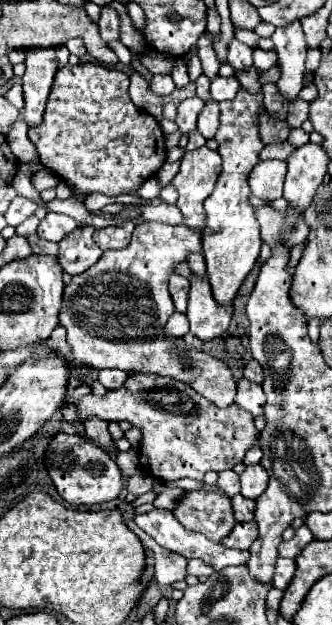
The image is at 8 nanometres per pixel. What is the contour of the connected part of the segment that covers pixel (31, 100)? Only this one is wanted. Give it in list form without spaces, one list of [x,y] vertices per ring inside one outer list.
[[[35,47],[35,51],[25,51],[25,75],[23,75],[23,91],[25,91],[25,109],[23,117],[27,125],[39,125],[43,119],[47,95],[53,83],[53,75],[57,71],[57,55],[53,47]]]

